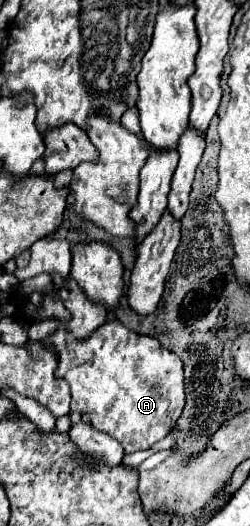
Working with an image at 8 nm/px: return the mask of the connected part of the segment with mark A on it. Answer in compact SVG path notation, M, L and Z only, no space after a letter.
M107 321L87 339L75 339L65 327L59 327L55 335L49 335L41 343L47 343L59 351L59 367L55 369L55 375L65 379L71 387L71 409L87 413L91 417L91 425L117 439L125 453L149 449L169 435L185 405L183 363L175 353L163 349L157 339L137 335L117 321Z

